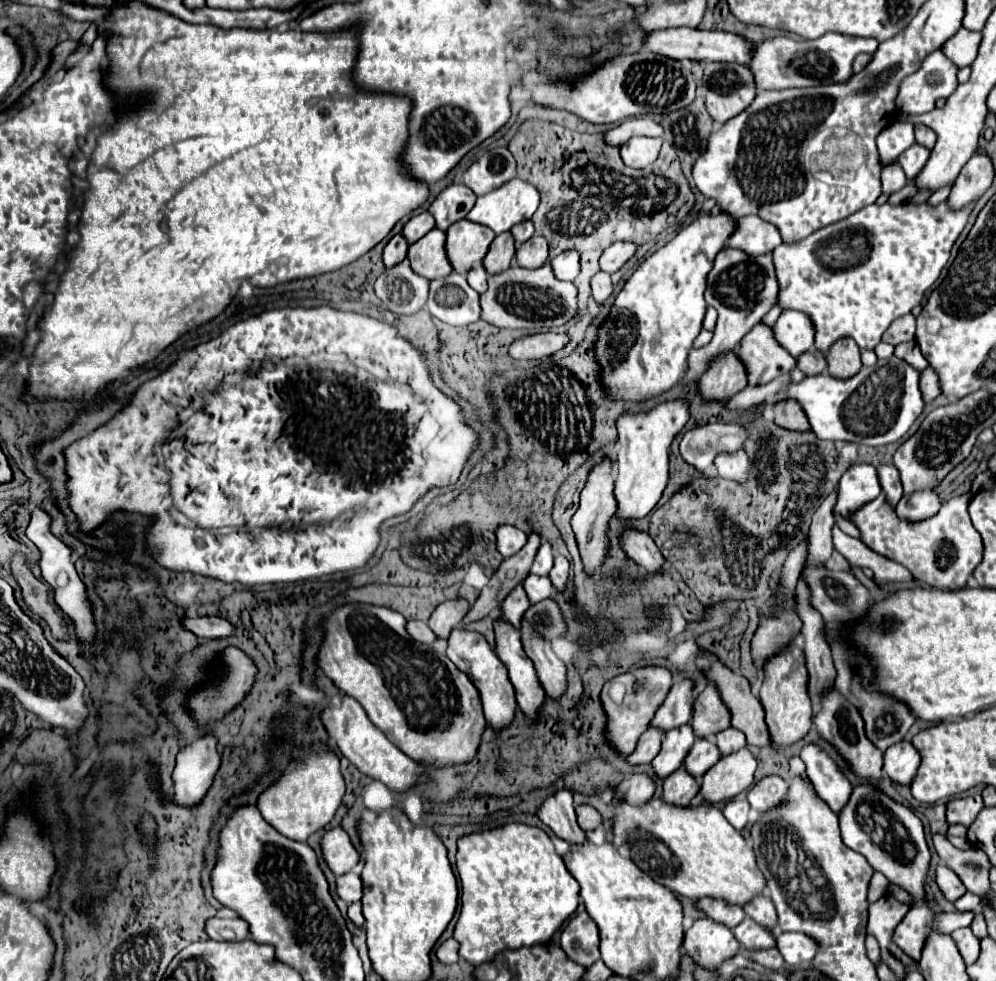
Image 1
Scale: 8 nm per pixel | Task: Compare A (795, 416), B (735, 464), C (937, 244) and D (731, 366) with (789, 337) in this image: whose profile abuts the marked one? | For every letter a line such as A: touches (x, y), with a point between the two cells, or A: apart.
A: apart
B: apart
C: touches (810, 318)
D: apart

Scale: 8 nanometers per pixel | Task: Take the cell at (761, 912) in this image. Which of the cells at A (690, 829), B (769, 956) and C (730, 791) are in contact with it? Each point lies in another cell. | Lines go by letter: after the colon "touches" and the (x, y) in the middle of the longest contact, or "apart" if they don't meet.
A: touches (753, 899)
B: apart
C: apart

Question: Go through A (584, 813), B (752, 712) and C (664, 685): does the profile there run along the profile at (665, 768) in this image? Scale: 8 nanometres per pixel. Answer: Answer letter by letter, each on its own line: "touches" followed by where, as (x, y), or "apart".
A: apart
B: apart
C: apart

